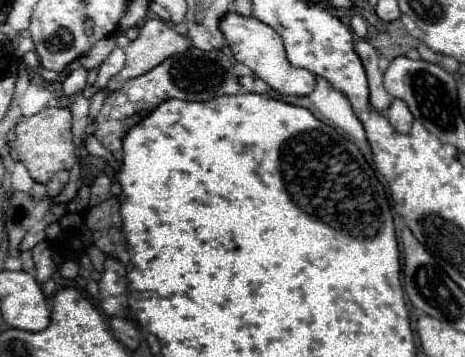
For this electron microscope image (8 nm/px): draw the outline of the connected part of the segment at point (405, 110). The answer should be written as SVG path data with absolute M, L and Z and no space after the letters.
M393 99L391 107L387 109L387 119L399 133L407 133L413 123L413 115L409 113L409 107L401 99Z

